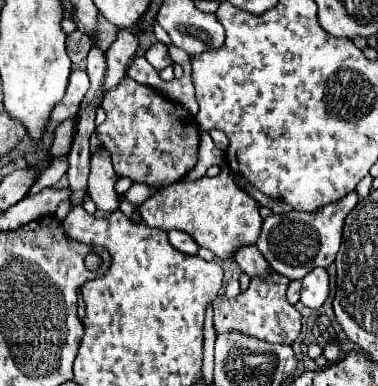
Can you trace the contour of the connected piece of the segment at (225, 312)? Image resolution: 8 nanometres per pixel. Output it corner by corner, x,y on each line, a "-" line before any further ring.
271,271
265,277
251,277
251,283
247,291
239,293
237,297
229,299
225,295
219,295
213,301
213,325
217,333
231,333
239,331
251,337
257,337
267,343
287,343
291,345
299,333
301,333
301,313
287,301
287,287
289,279

